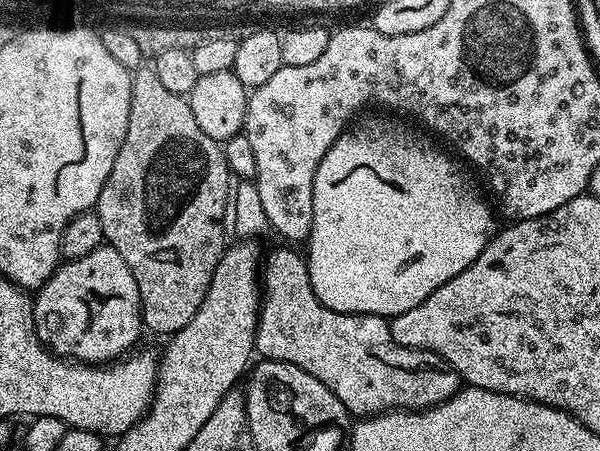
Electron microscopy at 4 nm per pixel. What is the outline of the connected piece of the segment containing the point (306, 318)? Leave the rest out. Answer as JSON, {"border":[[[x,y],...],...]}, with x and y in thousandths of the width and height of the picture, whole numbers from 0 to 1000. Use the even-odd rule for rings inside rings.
{"border":[[[495,550],[457,552],[440,579],[433,605],[433,632],[440,643],[430,690],[430,732],[423,745],[423,772],[432,794],[447,800],[472,800],[513,823],[520,840],[533,840],[567,894],[573,894],[578,916],[592,927],[622,925],[625,916],[648,916],[658,907],[695,911],[717,907],[758,878],[767,860],[767,838],[758,818],[733,787],[705,774],[673,769],[660,761],[650,741],[645,705],[612,694],[568,694],[553,690],[527,663],[517,634],[517,603],[508,568]]]}

